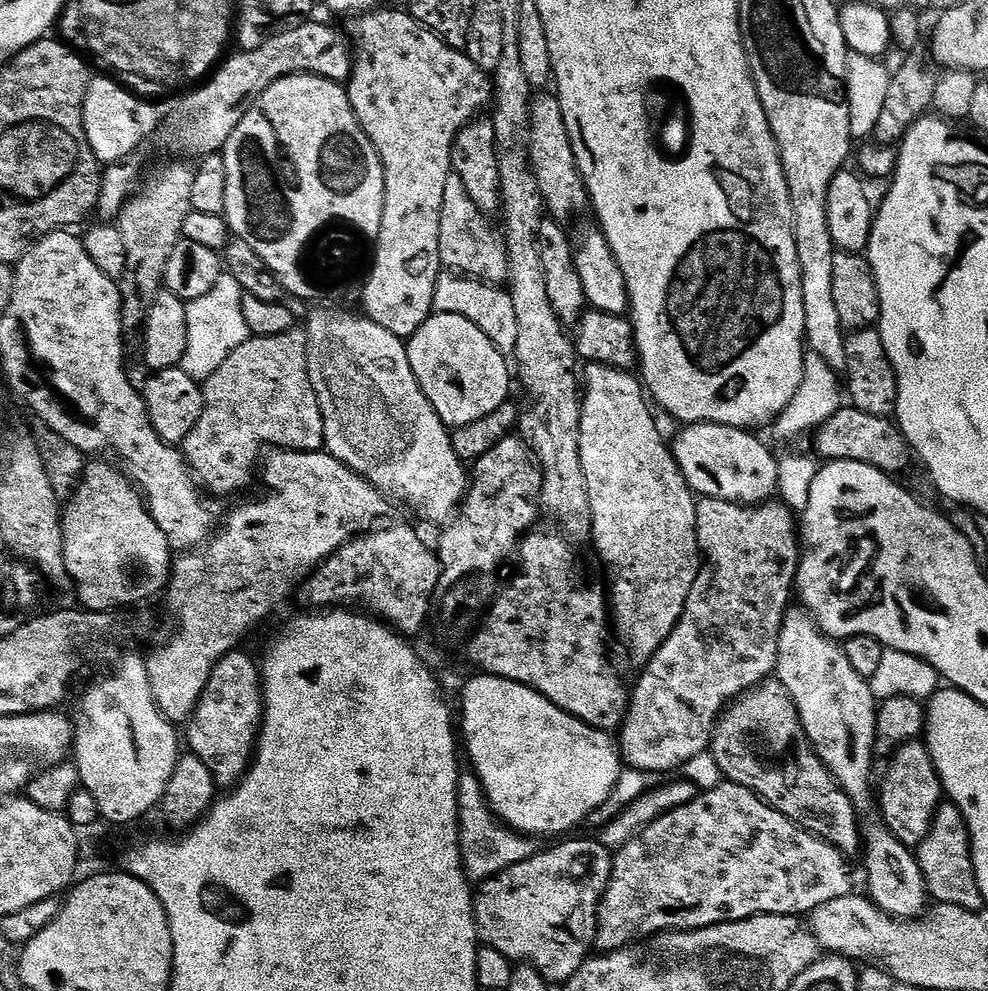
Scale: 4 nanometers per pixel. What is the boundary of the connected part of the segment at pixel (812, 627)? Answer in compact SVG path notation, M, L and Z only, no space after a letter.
M800 606L789 607L784 615L778 638L778 662L776 663L775 679L786 686L786 694L794 702L800 715L804 732L812 744L818 759L828 768L841 790L852 799L857 813L864 814L872 808L874 800L874 784L868 779L872 776L872 760L876 746L876 709L878 701L870 690L868 681L864 680L850 666L843 647L831 636L827 636L813 620L812 615Z

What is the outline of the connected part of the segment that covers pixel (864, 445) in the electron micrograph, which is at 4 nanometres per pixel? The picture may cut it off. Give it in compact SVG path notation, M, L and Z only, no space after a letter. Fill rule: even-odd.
M841 406L814 433L816 439L815 455L821 461L849 460L850 462L866 462L866 466L874 466L889 474L904 472L908 463L914 460L914 453L908 447L908 441L900 433L899 427L887 416L862 414L862 410L851 406Z

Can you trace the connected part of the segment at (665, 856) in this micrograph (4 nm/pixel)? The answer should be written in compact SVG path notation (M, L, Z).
M721 782L714 789L701 791L686 806L678 806L674 810L670 810L662 818L658 818L650 826L646 826L615 853L610 882L606 886L604 896L600 899L600 909L596 919L595 947L601 953L613 952L619 948L627 948L629 944L647 941L662 932L692 932L696 928L709 928L715 924L729 924L735 920L748 920L751 916L803 917L818 906L822 906L822 902L834 902L834 898L849 895L849 861L844 858L832 860L832 856L834 857L834 849L826 841L819 840L814 834L800 828L790 818L786 818L778 810L774 810L769 804L765 804L759 796L755 796L750 790L746 790L746 786Z

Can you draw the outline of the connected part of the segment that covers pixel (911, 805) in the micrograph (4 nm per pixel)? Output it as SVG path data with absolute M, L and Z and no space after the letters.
M911 740L897 748L890 757L892 765L884 776L884 785L879 785L878 796L884 799L884 808L888 811L886 823L888 829L898 837L901 842L909 846L919 846L926 838L932 825L932 819L939 810L944 788L940 784L940 776L928 752L927 743L920 740Z

